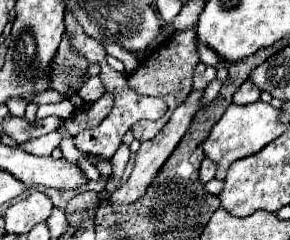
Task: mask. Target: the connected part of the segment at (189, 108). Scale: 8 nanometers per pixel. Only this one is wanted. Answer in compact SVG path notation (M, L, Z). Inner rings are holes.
M192 90L190 96L188 96L188 98L174 110L174 114L172 114L172 118L168 120L168 124L166 124L166 126L164 126L152 140L142 142L140 150L136 152L136 166L134 166L134 170L132 170L128 182L124 182L124 184L122 184L118 190L114 190L112 196L110 196L110 202L112 202L112 204L128 204L128 202L134 202L134 200L138 200L138 198L146 192L148 184L152 182L152 178L156 176L156 172L160 170L160 166L166 162L166 158L172 154L174 146L180 142L180 138L182 138L184 132L188 130L192 116L200 110L202 96L204 96L202 90Z

